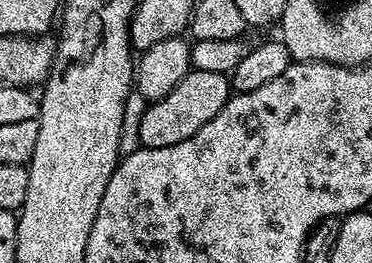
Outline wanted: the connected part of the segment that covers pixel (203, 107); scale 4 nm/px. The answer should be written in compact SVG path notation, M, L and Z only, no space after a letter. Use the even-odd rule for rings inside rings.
M209 70L190 71L164 98L147 103L146 112L140 118L139 145L144 148L176 146L176 142L184 142L184 138L192 138L192 134L196 134L196 130L200 130L200 126L208 126L208 122L212 122L212 118L216 118L216 114L220 114L220 110L224 110L231 95L229 75L211 74Z

